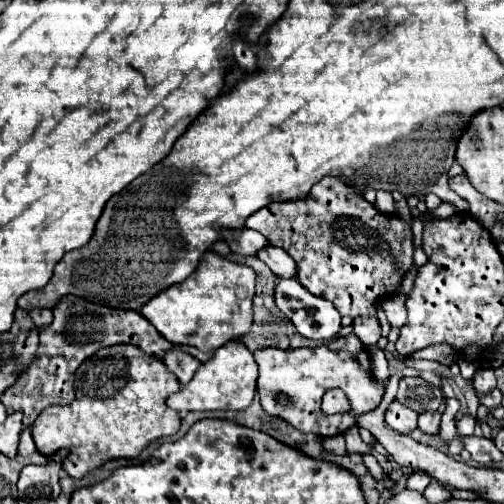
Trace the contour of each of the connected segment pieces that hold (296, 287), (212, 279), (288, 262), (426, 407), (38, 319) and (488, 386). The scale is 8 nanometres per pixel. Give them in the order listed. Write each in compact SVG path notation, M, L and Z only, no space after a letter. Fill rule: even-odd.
M279 279L275 287L275 305L305 339L329 341L341 329L341 315L331 305L315 297L297 279Z
M207 251L191 277L153 297L141 313L167 341L191 345L201 351L215 351L227 341L241 339L249 333L253 325L253 297L255 271L247 265L227 261L215 251Z
M267 245L267 249L259 249L257 257L269 265L269 269L277 275L277 277L295 277L295 261L287 255L287 251L283 251L281 247L275 245Z
M403 377L399 381L397 401L405 403L417 413L435 411L443 401L443 391L437 385L431 385L421 377Z
M31 309L29 315L31 315L31 319L33 319L33 323L37 327L45 327L45 325L49 325L53 321L51 309Z
M481 369L475 373L475 379L473 379L473 387L479 395L483 393L489 393L493 387L495 387L495 375L493 375L493 369Z

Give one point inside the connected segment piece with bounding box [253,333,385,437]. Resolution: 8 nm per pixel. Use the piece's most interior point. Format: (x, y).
(304, 375)

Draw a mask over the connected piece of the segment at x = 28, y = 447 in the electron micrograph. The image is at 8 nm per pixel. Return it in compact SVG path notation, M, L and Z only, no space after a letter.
M29 427L23 429L21 441L23 441L23 467L29 465L29 463L39 463L39 465L45 465L45 463L47 463L47 457L43 457L43 455L37 451L37 447L35 447Z

